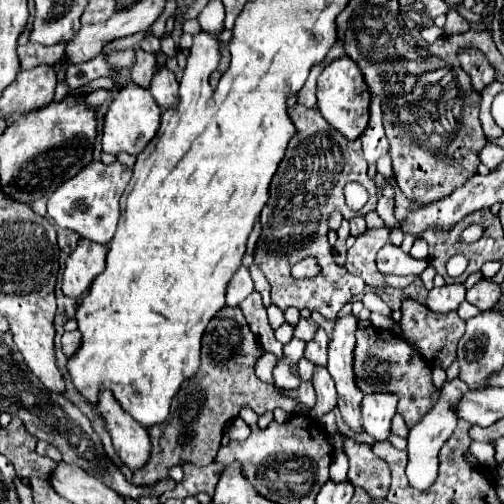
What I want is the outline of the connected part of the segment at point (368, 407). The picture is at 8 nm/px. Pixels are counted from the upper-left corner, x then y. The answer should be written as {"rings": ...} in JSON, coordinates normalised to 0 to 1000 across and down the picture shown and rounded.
{"rings":[[[730,782],[718,794],[718,841],[722,853],[750,877],[770,873],[774,837],[786,821],[786,790],[778,782]]]}

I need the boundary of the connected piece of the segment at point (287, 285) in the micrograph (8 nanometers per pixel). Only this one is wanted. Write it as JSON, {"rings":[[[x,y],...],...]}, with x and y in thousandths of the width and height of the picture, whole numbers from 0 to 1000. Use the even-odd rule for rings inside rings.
{"rings":[[[587,206],[571,214],[571,230],[587,250],[587,266],[575,278],[567,306],[536,361],[536,389],[516,425],[520,464],[508,480],[504,524],[512,524],[512,532],[528,548],[540,571],[540,603],[548,603],[556,615],[567,615],[575,607],[591,615],[611,611],[619,619],[635,619],[651,635],[663,635],[687,599],[722,579],[726,563],[714,552],[698,548],[687,532],[663,524],[659,488],[651,484],[651,433],[659,417],[675,417],[683,433],[706,429],[706,421],[698,421],[683,405],[679,377],[687,361],[706,357],[734,385],[726,409],[710,421],[714,429],[726,429],[746,413],[750,373],[730,349],[730,325],[718,310],[714,278],[687,278],[639,234],[627,214]],[[607,508],[627,512],[635,540],[623,552],[579,552],[575,532]]]}

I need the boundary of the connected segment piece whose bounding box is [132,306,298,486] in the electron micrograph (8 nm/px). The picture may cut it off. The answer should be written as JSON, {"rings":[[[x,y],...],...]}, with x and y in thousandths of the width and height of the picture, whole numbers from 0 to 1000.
{"rings":[[[444,607],[409,647],[401,667],[401,718],[393,738],[369,754],[341,794],[337,825],[329,837],[294,849],[298,861],[298,909],[266,937],[262,956],[278,964],[302,964],[321,948],[333,948],[333,933],[357,917],[389,917],[389,925],[413,925],[429,905],[440,873],[440,849],[464,833],[480,806],[496,806],[508,821],[560,810],[579,817],[587,794],[556,782],[544,766],[524,762],[504,742],[504,722],[520,702],[520,687],[496,659],[476,611]]]}

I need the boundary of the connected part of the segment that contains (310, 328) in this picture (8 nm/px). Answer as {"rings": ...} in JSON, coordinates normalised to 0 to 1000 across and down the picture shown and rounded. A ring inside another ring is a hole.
{"rings":[[[599,631],[599,635],[591,639],[591,647],[583,651],[583,667],[611,679],[611,675],[623,671],[627,655],[631,655],[631,643],[627,643],[623,635],[603,635],[603,631]]]}

